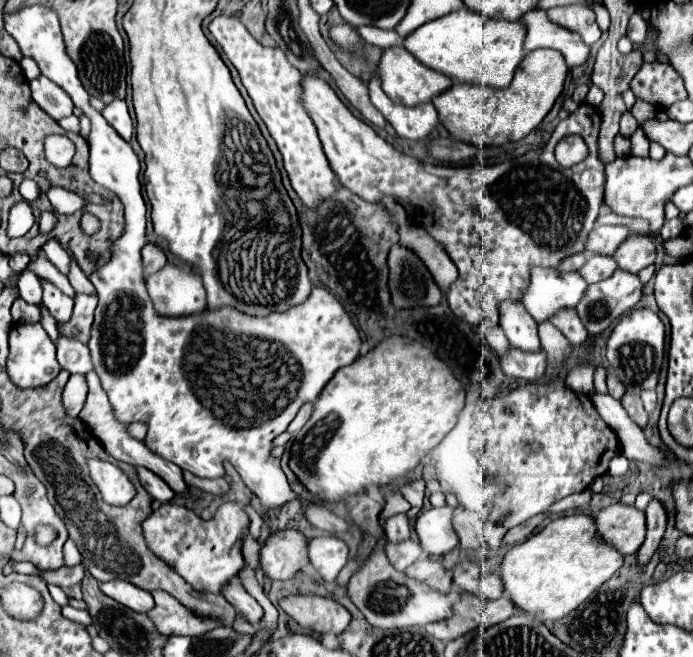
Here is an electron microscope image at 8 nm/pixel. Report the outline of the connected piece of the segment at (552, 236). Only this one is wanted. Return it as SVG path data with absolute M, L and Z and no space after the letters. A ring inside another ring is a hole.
M304 74L300 80L300 86L302 86L300 104L306 110L306 114L312 118L318 130L324 154L330 162L330 168L338 176L340 184L368 202L376 202L382 196L398 196L398 198L408 200L414 206L416 222L422 224L428 230L428 234L444 246L444 250L448 252L448 256L452 258L452 262L456 264L460 272L458 280L452 284L450 292L446 294L448 304L458 319L470 322L472 326L480 326L482 318L485 317L487 327L498 326L500 322L499 302L522 300L520 296L530 282L532 266L556 268L564 258L584 252L588 234L592 232L600 206L604 202L602 198L604 164L600 164L596 156L596 136L600 132L600 114L594 106L580 104L576 112L572 112L566 120L562 120L556 126L548 144L540 150L528 152L512 162L502 162L496 166L450 168L450 166L434 166L430 162L420 162L412 156L406 156L394 150L368 124L358 120L320 76ZM570 134L582 136L582 140L588 146L588 158L572 168L562 168L554 158L554 148L564 136L570 136Z

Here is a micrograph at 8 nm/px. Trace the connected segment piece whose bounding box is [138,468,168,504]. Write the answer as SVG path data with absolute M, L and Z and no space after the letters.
M138 468L138 476L140 476L142 486L148 490L148 494L150 494L156 502L164 504L164 500L168 500L168 484L166 484L160 476L156 476L154 472L150 472L150 470L146 470L146 468Z

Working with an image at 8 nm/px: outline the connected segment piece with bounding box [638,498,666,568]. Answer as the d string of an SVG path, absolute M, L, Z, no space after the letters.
M656 498L650 500L650 504L646 508L646 520L648 520L648 534L646 534L644 544L638 550L640 568L644 568L648 564L650 556L656 552L656 548L664 536L664 530L666 530L666 510L660 500L656 500Z

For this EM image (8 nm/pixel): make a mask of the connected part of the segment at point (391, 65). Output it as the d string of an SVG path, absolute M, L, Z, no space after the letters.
M392 46L388 50L384 50L382 60L380 60L380 78L382 78L382 90L398 104L404 106L416 106L422 102L432 100L434 96L438 96L440 92L444 92L450 84L452 78L448 78L446 74L440 74L428 66L424 66L422 62L418 62L406 48L402 46Z

